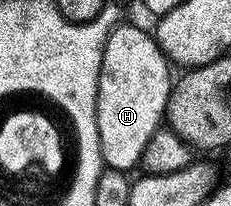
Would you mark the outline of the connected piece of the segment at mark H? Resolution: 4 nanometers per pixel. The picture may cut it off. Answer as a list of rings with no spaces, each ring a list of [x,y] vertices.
[[[126,24],[112,32],[103,51],[103,73],[99,79],[99,137],[106,167],[131,174],[134,168],[138,169],[142,165],[145,146],[149,146],[153,134],[164,127],[167,104],[173,89],[173,68],[154,35],[147,33],[146,36],[141,29]]]

